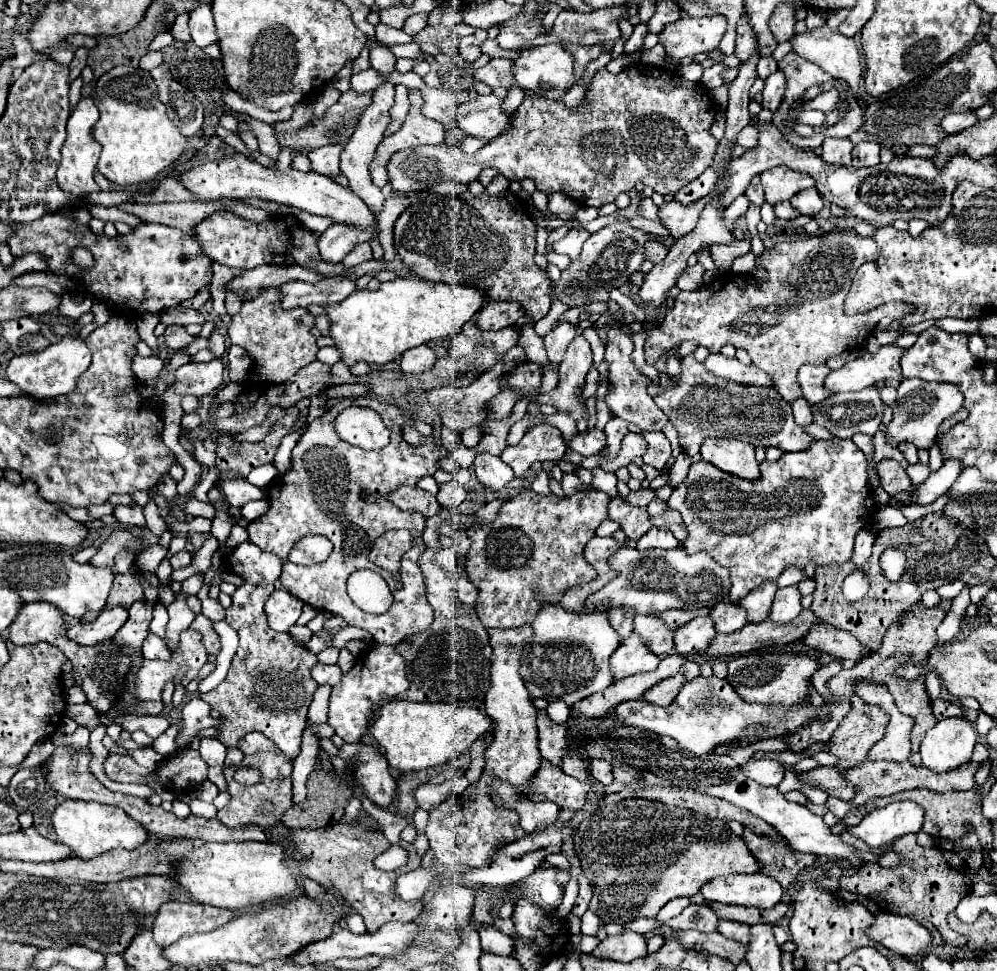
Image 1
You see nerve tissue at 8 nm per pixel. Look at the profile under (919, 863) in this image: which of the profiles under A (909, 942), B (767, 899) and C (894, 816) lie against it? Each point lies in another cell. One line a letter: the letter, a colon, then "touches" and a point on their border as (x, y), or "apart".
A: touches (898, 914)
B: apart
C: touches (901, 836)

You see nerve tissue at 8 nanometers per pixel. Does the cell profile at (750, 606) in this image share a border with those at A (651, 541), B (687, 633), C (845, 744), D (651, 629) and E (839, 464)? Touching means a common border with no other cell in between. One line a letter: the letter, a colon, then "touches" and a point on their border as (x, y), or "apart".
A: apart
B: apart
C: apart
D: apart
E: touches (757, 586)

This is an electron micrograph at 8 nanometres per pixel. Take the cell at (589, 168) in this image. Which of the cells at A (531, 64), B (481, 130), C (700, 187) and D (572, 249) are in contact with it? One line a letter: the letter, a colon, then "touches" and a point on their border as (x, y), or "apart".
A: touches (549, 99)
B: touches (501, 132)
C: touches (693, 180)
D: apart

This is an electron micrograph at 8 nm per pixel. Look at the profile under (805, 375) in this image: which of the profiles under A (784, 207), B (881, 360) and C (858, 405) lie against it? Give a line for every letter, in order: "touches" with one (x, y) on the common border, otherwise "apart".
A: apart
B: touches (824, 381)
C: touches (821, 400)

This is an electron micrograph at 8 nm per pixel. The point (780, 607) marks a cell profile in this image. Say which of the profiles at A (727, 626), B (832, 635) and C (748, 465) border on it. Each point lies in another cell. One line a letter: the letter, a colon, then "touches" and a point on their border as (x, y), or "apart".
A: apart
B: apart
C: apart

